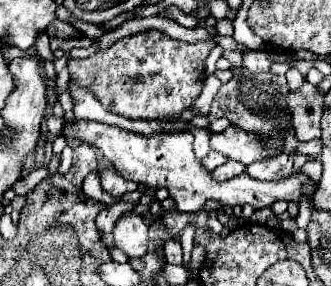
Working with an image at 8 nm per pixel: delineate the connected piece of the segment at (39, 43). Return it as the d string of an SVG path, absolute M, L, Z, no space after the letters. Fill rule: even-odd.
M46 32L40 33L36 40L35 47L42 60L54 62L56 59L50 49L49 42L48 34Z

